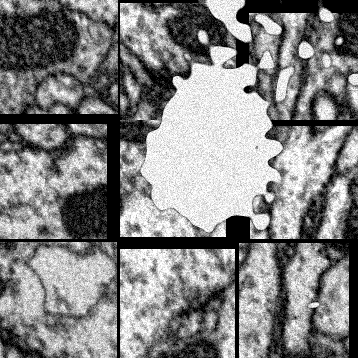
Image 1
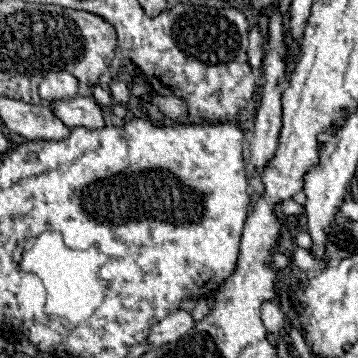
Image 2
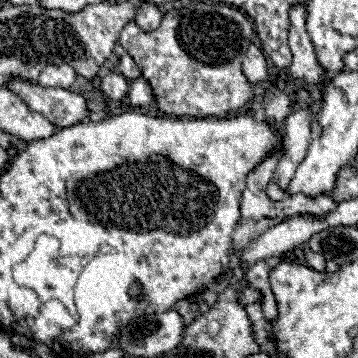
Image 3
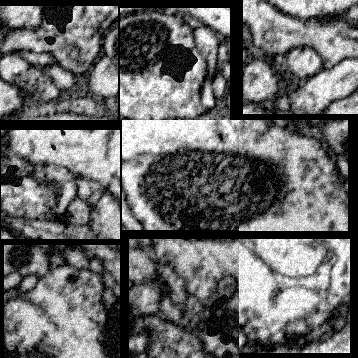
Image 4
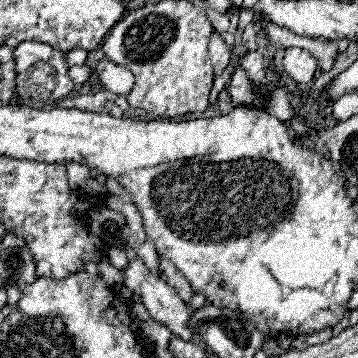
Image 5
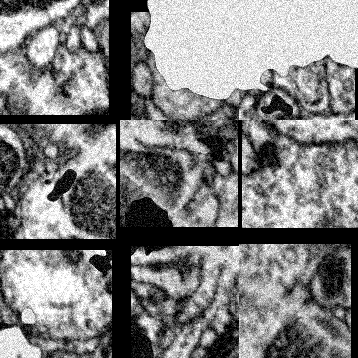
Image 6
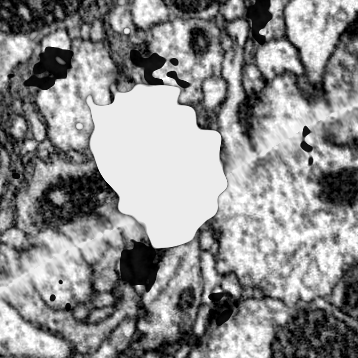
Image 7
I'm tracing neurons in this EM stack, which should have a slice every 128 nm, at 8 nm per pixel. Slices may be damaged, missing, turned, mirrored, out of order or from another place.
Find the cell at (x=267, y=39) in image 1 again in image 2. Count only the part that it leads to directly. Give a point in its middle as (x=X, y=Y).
(x=256, y=37)

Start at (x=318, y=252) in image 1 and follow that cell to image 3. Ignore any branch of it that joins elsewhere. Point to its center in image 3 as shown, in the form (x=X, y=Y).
(x=348, y=110)

